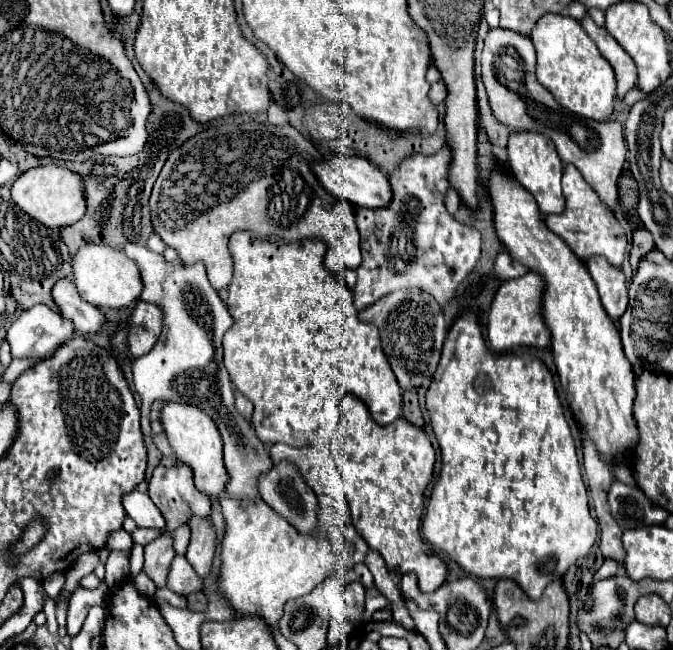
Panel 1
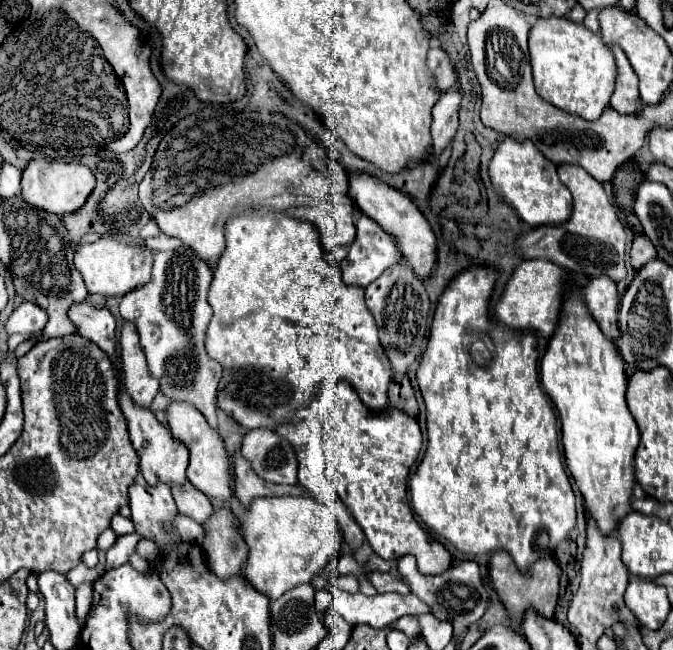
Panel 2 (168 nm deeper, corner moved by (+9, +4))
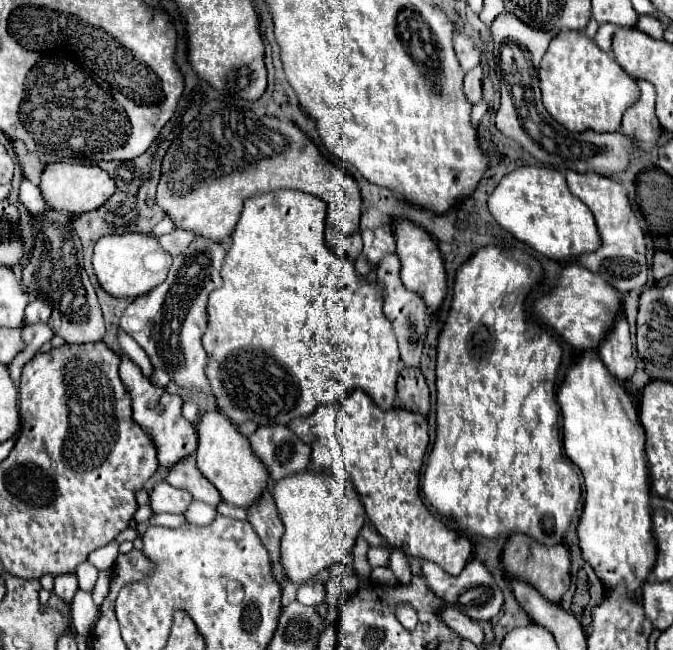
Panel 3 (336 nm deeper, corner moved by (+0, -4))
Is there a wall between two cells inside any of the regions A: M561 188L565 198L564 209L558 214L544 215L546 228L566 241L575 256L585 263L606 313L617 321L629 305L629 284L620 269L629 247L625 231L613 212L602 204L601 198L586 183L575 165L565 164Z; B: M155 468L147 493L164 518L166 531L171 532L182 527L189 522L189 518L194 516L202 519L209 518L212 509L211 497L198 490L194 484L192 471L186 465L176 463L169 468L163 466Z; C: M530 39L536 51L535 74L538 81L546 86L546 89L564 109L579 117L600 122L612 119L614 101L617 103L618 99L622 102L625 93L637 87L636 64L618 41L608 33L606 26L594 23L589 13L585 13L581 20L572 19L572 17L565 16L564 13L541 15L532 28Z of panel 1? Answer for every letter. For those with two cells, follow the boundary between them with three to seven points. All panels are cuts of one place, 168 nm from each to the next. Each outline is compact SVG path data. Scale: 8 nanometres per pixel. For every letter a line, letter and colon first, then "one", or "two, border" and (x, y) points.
A: two, border (584, 262), (590, 256), (600, 255), (619, 268)
B: one
C: two, border (580, 20), (579, 23), (583, 30), (593, 40), (597, 49), (613, 70), (617, 98)

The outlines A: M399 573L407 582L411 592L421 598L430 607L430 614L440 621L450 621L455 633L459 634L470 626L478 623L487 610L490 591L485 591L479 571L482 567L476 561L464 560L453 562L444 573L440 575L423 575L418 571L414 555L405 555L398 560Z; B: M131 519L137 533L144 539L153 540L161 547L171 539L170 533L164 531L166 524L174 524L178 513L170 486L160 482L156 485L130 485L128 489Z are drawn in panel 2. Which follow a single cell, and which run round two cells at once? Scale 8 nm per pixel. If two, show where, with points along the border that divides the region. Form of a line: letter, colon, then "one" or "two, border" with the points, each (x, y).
A: one
B: one

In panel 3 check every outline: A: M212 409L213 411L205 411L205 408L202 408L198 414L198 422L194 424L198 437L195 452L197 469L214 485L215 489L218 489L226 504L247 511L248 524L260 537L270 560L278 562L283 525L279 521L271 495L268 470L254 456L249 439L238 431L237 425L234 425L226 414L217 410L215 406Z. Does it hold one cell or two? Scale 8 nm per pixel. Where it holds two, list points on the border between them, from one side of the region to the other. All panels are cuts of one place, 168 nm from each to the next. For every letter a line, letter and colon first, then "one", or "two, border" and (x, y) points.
A: two, border (269, 487), (265, 486), (245, 510)

